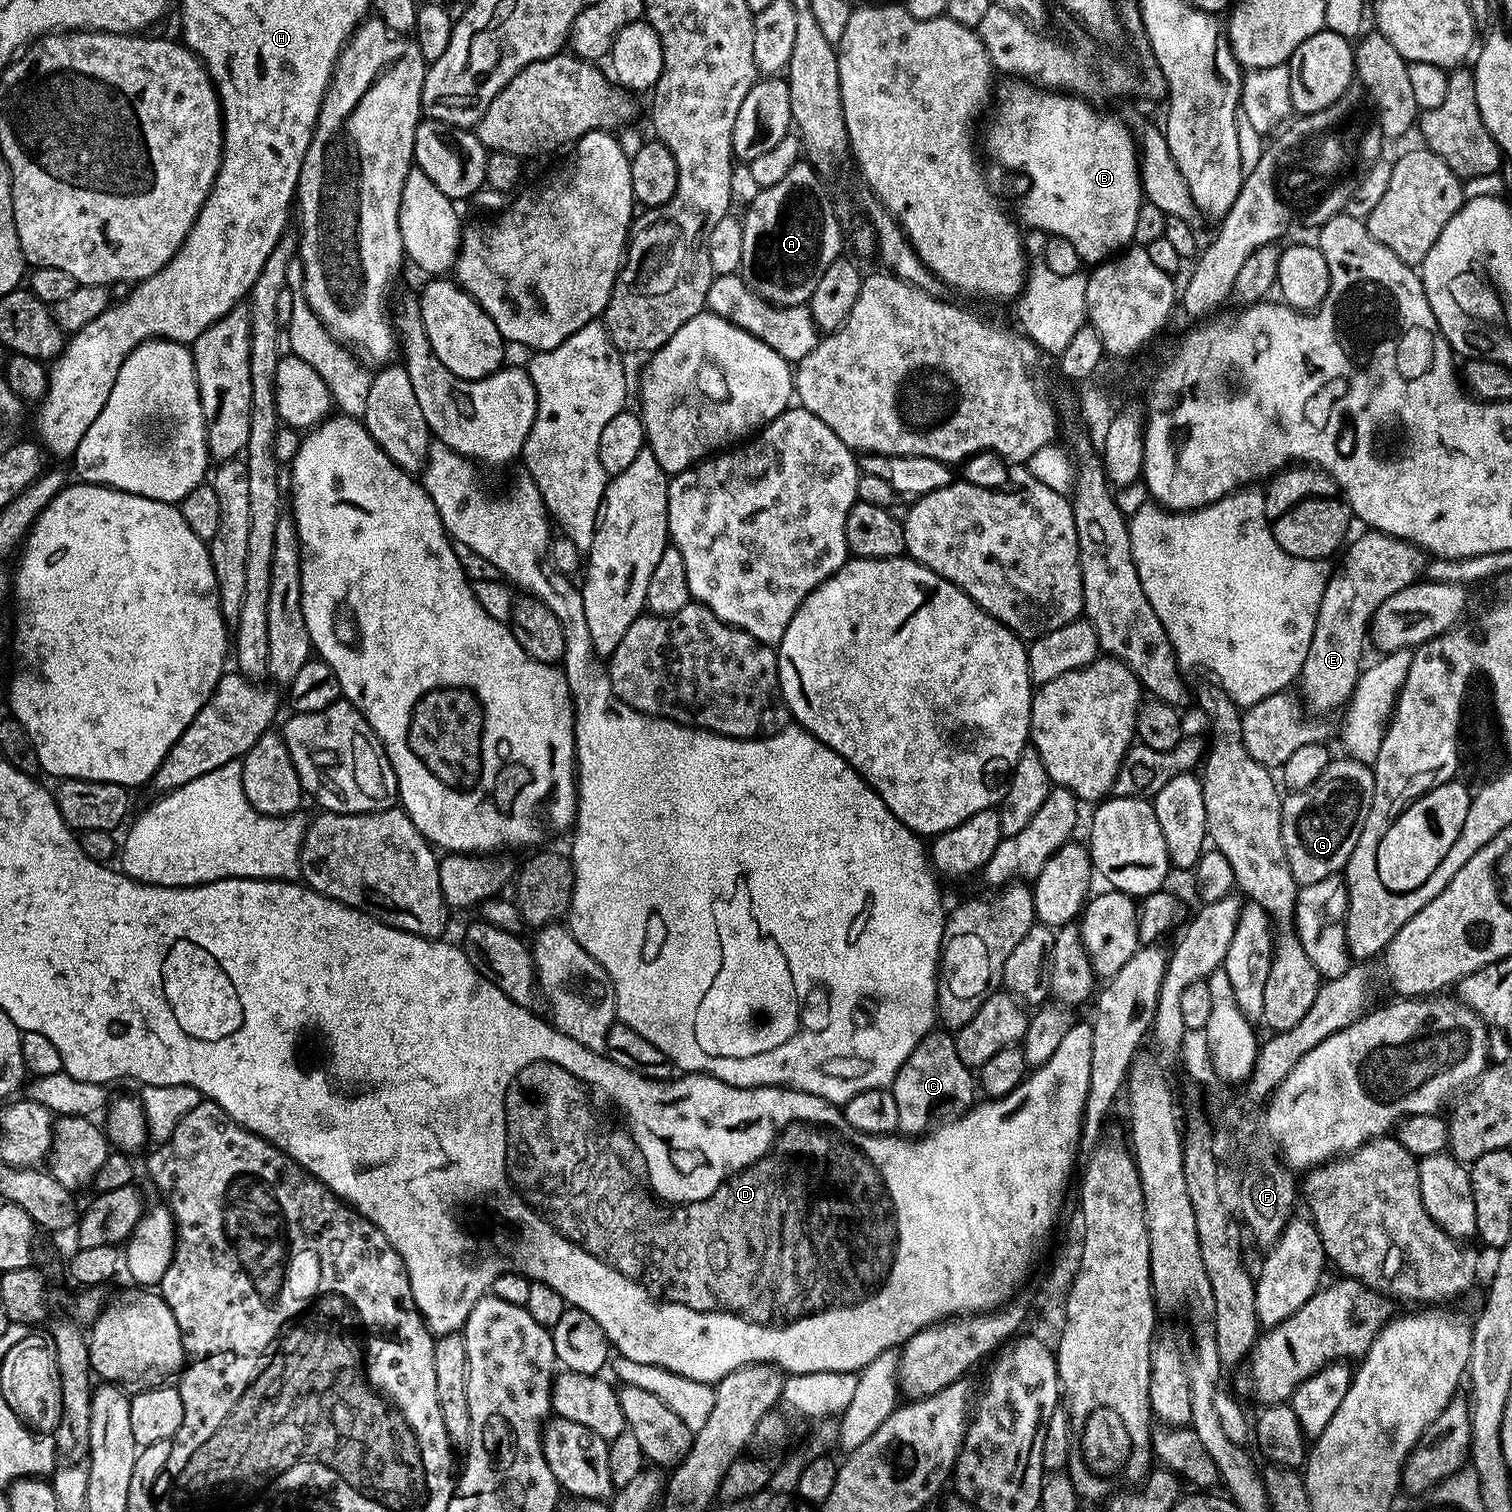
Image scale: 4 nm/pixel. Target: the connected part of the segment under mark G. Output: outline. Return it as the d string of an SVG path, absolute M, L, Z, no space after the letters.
M1333 759L1306 790L1288 792L1281 806L1282 844L1296 883L1320 882L1347 864L1374 802L1375 771L1360 760Z

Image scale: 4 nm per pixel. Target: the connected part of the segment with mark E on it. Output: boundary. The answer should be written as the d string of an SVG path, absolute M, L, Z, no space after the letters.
M1375 530L1365 533L1347 545L1344 565L1328 577L1318 606L1314 638L1310 638L1310 650L1306 650L1306 662L1302 662L1298 692L1303 703L1316 714L1343 709L1351 700L1365 663L1364 644L1366 648L1372 615L1390 594L1417 583L1426 572L1426 556L1417 544Z

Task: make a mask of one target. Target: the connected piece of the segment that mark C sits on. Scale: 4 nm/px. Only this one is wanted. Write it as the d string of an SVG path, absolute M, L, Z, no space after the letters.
M933 1030L924 1035L922 1042L914 1046L910 1058L902 1062L890 1087L898 1105L898 1129L912 1138L927 1133L937 1122L964 1115L974 1103L973 1069L967 1068L962 1058L958 1058L956 1041L944 1030Z

